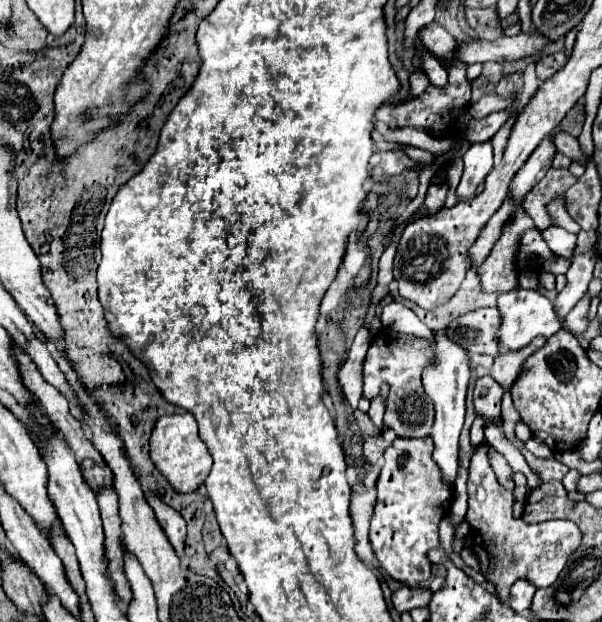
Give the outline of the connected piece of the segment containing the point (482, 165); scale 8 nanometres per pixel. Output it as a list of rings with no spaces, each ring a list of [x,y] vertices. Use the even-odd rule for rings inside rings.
[[[489,142],[471,144],[471,148],[463,156],[465,170],[461,182],[455,190],[457,202],[471,202],[477,196],[477,186],[485,180],[485,176],[493,168],[493,148]]]

